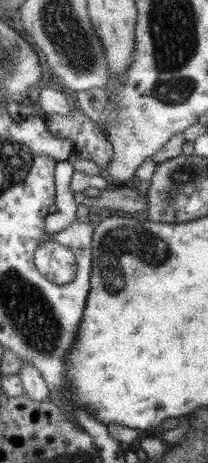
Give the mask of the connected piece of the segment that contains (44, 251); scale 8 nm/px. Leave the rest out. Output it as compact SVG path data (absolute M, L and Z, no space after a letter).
M45 240L38 245L34 263L38 271L51 283L64 286L75 279L77 261L73 251L53 240Z

